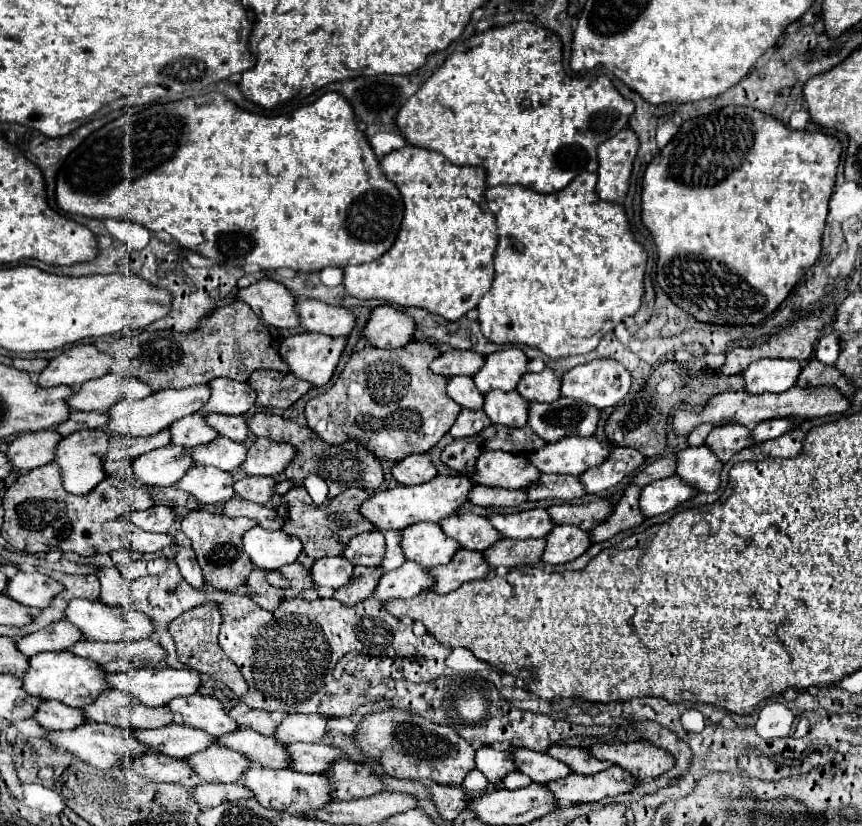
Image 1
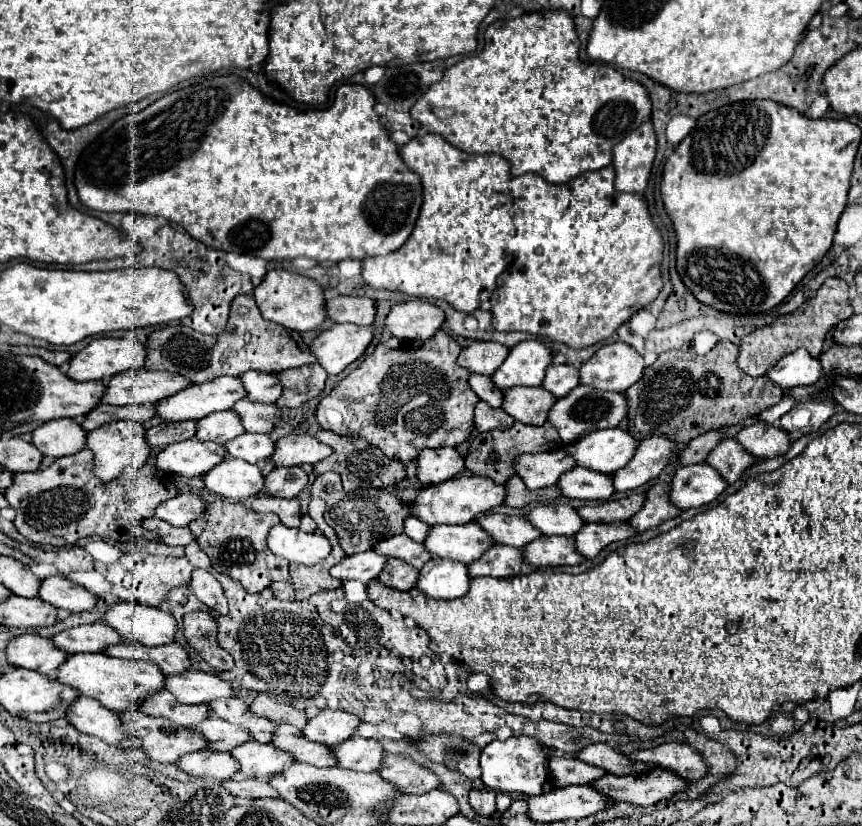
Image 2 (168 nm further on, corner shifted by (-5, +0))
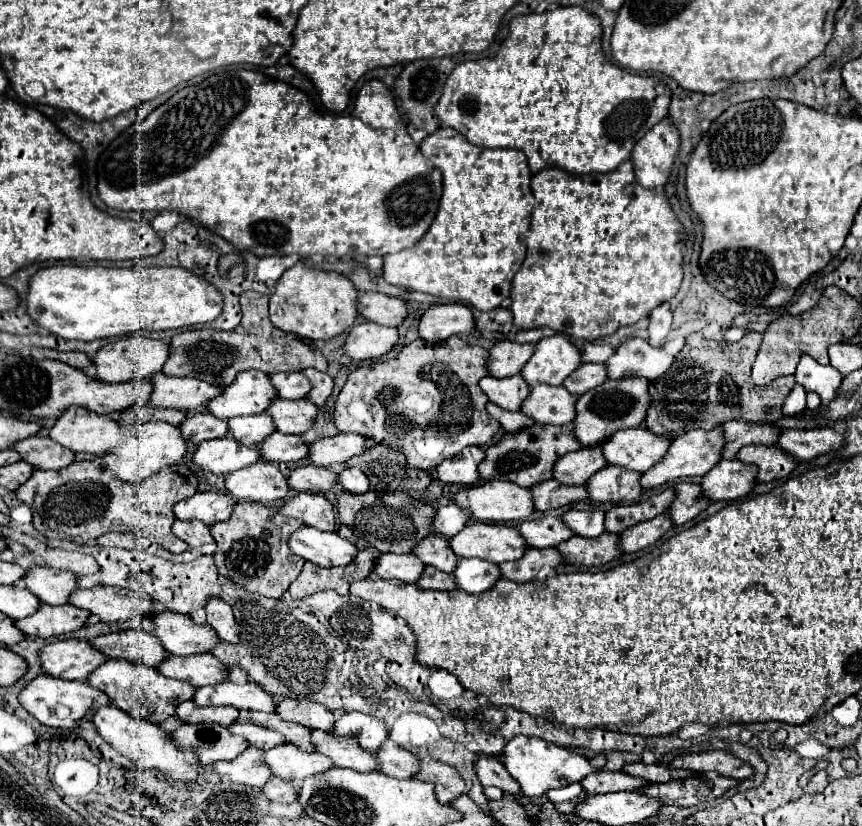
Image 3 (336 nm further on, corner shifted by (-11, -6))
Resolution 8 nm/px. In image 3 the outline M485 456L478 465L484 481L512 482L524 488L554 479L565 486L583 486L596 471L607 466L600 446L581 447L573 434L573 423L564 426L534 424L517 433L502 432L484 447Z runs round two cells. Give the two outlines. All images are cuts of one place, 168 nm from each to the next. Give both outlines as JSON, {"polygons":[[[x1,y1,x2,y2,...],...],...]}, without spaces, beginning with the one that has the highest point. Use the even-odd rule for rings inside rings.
{"polygons":[[[573,423,564,426,534,424,517,433,502,432,484,447,485,456,478,465,479,477,484,481,512,482,524,488,553,478,553,464,567,453,581,449,573,434]],[[600,446,581,447,553,464,553,479,565,486,583,486,596,471,607,466]]]}

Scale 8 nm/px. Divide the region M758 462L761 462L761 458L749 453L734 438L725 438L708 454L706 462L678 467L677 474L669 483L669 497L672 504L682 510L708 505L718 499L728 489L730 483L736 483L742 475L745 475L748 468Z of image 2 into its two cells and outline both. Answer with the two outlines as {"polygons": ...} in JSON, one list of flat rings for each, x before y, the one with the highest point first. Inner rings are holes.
{"polygons":[[[725,438,708,454,705,463,719,471,726,482,730,484,736,483,742,475,745,475,748,468,758,464,758,462,761,462,761,458,749,453,734,438]],[[705,462,678,467,671,481,669,497,682,510,714,502,729,485,719,471]]]}

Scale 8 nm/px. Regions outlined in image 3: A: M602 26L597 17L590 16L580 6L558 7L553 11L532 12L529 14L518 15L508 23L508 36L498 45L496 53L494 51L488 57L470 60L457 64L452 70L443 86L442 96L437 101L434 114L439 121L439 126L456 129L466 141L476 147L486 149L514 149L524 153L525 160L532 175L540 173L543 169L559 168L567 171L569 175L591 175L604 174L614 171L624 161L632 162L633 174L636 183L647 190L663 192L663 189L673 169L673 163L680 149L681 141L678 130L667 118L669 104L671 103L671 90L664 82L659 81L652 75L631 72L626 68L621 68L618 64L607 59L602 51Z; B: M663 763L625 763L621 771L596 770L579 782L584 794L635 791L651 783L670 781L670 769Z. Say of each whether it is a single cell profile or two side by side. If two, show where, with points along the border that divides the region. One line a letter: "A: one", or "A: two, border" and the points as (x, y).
A: two, border (666, 118), (652, 126), (633, 145), (629, 159)
B: two, border (621, 771), (644, 778), (649, 783)

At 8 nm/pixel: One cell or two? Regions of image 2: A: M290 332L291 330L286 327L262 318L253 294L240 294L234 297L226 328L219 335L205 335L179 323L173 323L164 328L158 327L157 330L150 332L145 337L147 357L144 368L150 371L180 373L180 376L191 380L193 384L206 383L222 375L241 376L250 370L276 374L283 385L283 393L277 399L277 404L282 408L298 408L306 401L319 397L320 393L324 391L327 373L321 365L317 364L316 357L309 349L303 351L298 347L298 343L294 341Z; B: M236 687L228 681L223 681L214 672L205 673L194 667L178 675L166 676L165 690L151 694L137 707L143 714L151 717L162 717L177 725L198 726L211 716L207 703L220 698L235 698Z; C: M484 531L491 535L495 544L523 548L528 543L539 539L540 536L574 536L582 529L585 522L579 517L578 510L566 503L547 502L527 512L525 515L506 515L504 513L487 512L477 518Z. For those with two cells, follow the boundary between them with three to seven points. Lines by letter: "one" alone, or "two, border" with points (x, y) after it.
A: two, border (316, 364), (302, 364), (286, 368), (276, 374)
B: two, border (164, 690), (169, 691), (181, 702), (190, 704), (203, 702), (206, 704)
C: two, border (525, 515), (533, 525), (543, 535)

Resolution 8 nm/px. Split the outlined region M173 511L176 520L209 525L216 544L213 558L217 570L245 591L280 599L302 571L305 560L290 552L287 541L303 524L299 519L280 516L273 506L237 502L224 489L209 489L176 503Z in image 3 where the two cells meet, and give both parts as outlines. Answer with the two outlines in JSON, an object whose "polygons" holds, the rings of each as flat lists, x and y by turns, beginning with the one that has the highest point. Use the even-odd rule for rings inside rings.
{"polygons":[[[209,489,204,492,195,492,192,497,176,503,173,511,176,520,201,522,211,526,228,521,236,502,237,500,224,489]],[[236,502,228,521,209,526,216,544,213,555,220,575,232,580,245,591,280,599,302,571,305,560,288,548,288,538,299,527,299,519,280,516,273,506,255,502]]]}

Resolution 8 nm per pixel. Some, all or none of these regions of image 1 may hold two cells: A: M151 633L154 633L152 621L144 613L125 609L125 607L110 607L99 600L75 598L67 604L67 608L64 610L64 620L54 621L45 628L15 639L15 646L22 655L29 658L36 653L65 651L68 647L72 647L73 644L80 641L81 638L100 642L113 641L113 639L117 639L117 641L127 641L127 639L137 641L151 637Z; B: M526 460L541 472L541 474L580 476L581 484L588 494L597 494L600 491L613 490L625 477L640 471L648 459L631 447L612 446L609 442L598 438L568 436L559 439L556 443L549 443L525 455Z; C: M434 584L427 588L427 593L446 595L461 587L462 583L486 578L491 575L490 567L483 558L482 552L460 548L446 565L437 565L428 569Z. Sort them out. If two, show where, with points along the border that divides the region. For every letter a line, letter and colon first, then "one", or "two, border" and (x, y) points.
A: two, border (64, 620), (67, 619), (81, 633), (82, 637)
B: two, border (612, 446), (607, 456), (599, 464), (588, 468), (580, 476)
C: one

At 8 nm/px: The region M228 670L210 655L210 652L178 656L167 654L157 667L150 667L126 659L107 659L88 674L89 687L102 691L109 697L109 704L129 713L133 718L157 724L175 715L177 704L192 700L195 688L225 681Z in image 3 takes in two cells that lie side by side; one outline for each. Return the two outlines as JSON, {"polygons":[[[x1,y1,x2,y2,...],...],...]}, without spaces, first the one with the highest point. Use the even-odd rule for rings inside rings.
{"polygons":[[[210,652,187,656,167,654,155,669,165,677,184,681,195,688,220,683,228,676,226,667]],[[107,659,88,674,89,687,102,691,109,697,109,704,129,713,133,718,157,724,175,715,177,704,192,700,195,687,178,679,165,677,155,667,126,659]]]}

